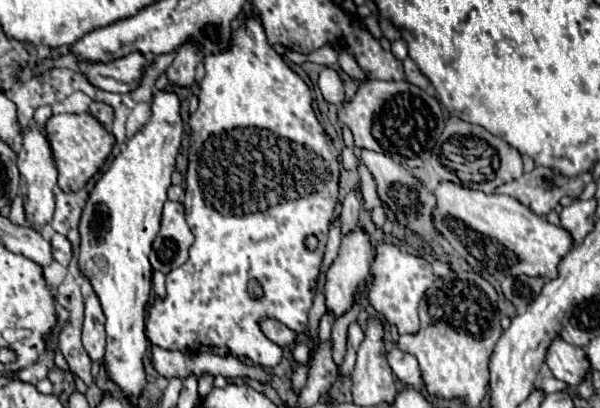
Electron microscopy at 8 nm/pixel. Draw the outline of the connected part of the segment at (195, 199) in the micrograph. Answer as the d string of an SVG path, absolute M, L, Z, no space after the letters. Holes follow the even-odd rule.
M250 19L246 21L232 39L232 47L226 53L218 53L218 55L208 55L206 61L206 75L200 83L200 105L198 109L190 115L190 149L188 149L188 173L186 173L186 199L184 199L184 207L186 207L186 221L194 233L194 243L190 247L190 259L168 273L166 277L166 299L156 299L156 303L152 305L150 313L148 313L148 323L146 323L146 337L150 339L152 345L158 345L162 349L186 349L190 347L192 353L216 353L216 355L234 355L234 357L248 357L250 361L262 365L262 367L276 367L282 359L282 349L272 348L272 342L264 337L264 333L258 327L258 321L264 317L274 317L280 323L284 323L288 329L302 333L308 325L308 311L312 307L312 297L314 297L314 287L316 287L316 279L318 279L318 271L320 271L320 263L322 263L322 255L324 255L324 245L328 241L328 227L330 227L330 217L334 215L334 205L336 199L332 195L332 191L338 191L338 177L340 177L340 163L336 159L336 155L332 155L330 151L330 138L322 125L318 123L314 111L312 111L312 97L310 97L310 89L308 85L284 63L284 59L268 45L264 29L260 25L258 19ZM308 235L314 235L318 239L318 249L308 249L306 247L306 239ZM250 279L256 279L262 289L264 289L264 297L254 301L248 297L246 291L246 283Z

